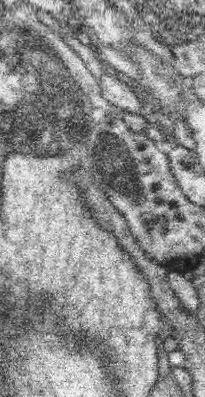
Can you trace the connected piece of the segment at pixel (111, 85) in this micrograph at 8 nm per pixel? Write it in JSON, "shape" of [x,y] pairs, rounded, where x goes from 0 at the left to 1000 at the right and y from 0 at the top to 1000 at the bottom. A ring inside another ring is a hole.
{"shape":[[[512,184],[488,196],[488,224],[507,247],[571,272],[683,287],[702,259],[605,204]]]}

